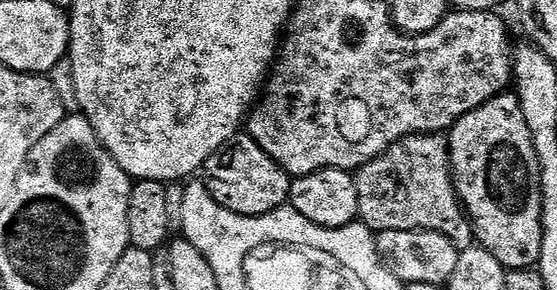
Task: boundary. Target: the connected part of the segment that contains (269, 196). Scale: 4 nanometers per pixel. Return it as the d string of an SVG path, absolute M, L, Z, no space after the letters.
M241 131L231 137L203 167L202 180L210 195L218 204L228 211L236 212L238 216L264 216L289 204L288 196L293 178L288 176L285 169L258 143L254 143L252 136L247 131Z

